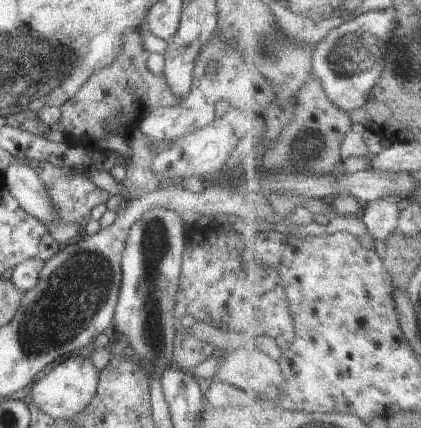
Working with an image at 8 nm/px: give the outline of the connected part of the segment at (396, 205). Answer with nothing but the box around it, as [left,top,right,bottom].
[359,199,401,240]

